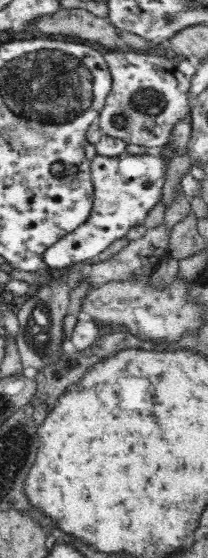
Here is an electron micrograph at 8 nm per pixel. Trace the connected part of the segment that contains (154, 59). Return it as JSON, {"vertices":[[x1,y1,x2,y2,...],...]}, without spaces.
{"vertices":[[118,31,121,45,127,44,133,51,118,52,110,50,104,54,107,61,107,67,111,71,111,90,107,96,106,104,99,114,99,126,104,134,119,138,126,144,137,144,145,146,152,151,159,150,169,142,171,129,177,124,177,121,184,119,190,114,192,103,189,103,190,80,180,71,171,69,169,61,160,59,155,54,139,53,149,52,153,48,153,42,145,40,136,34,127,31]]}

